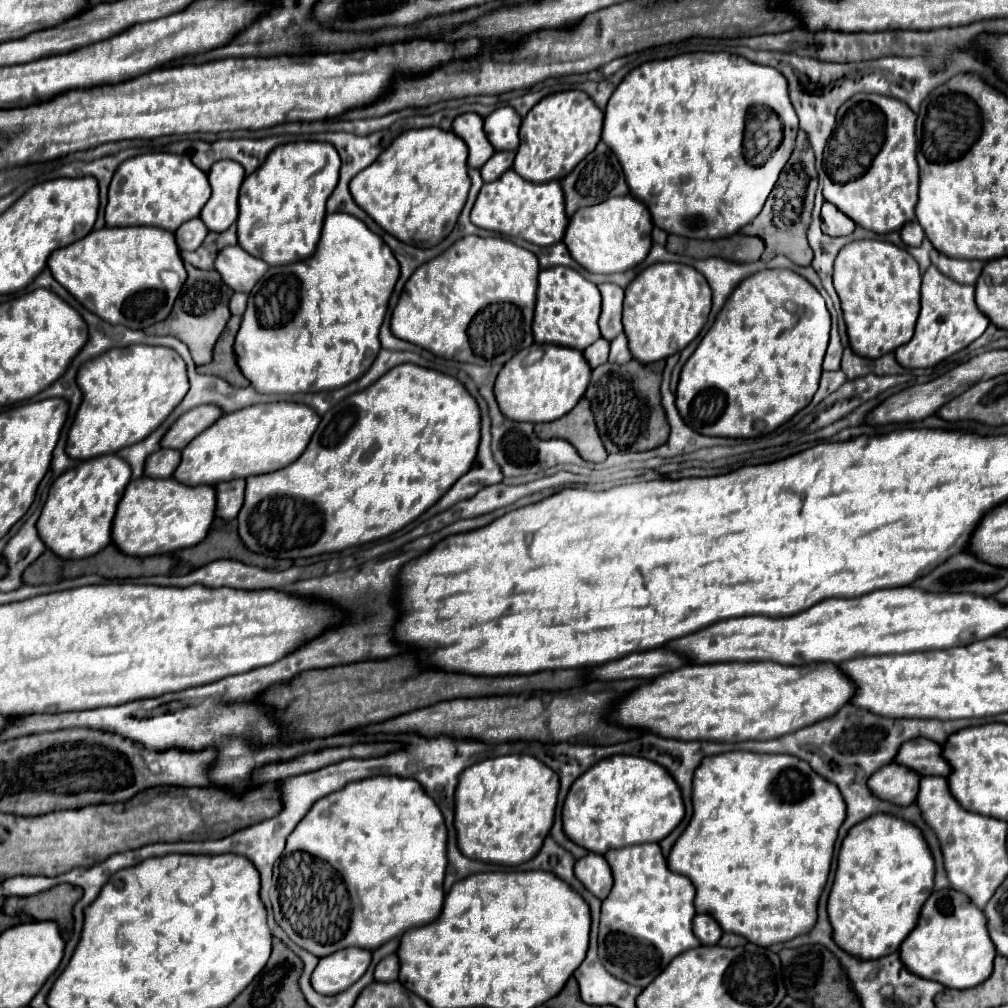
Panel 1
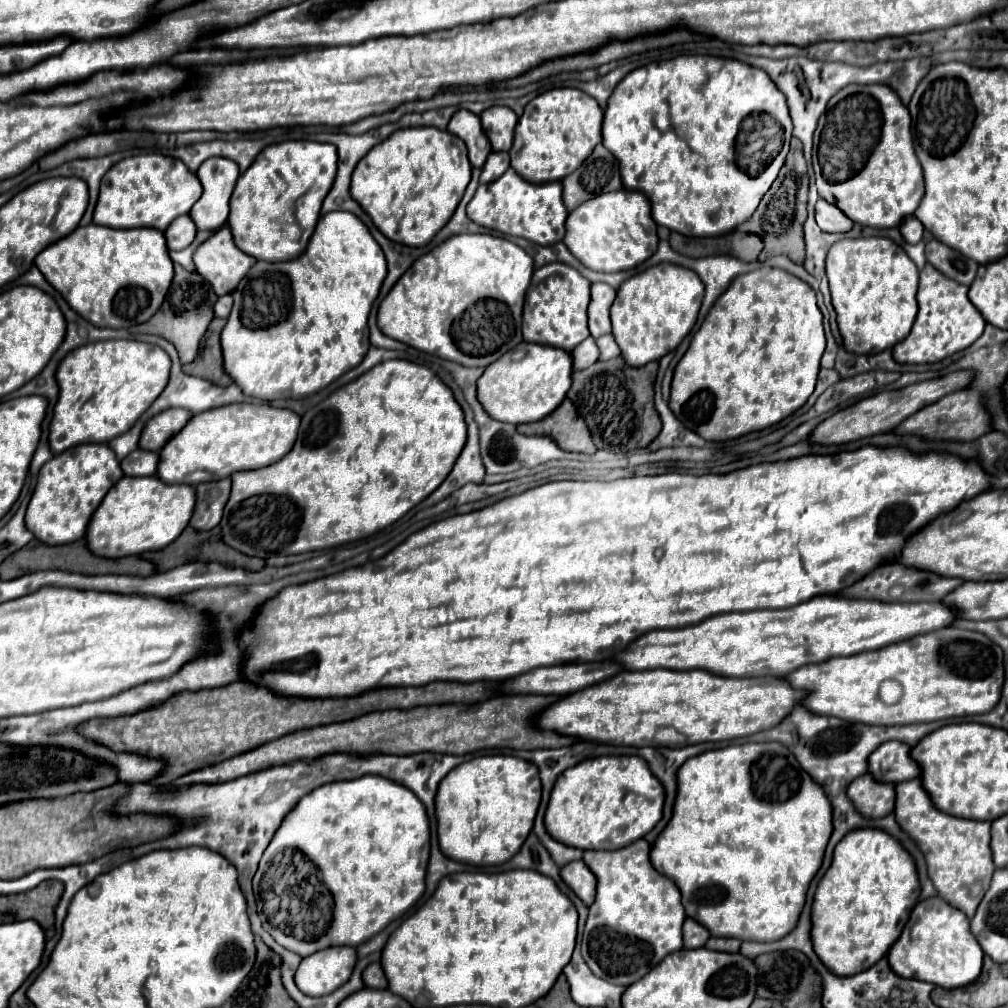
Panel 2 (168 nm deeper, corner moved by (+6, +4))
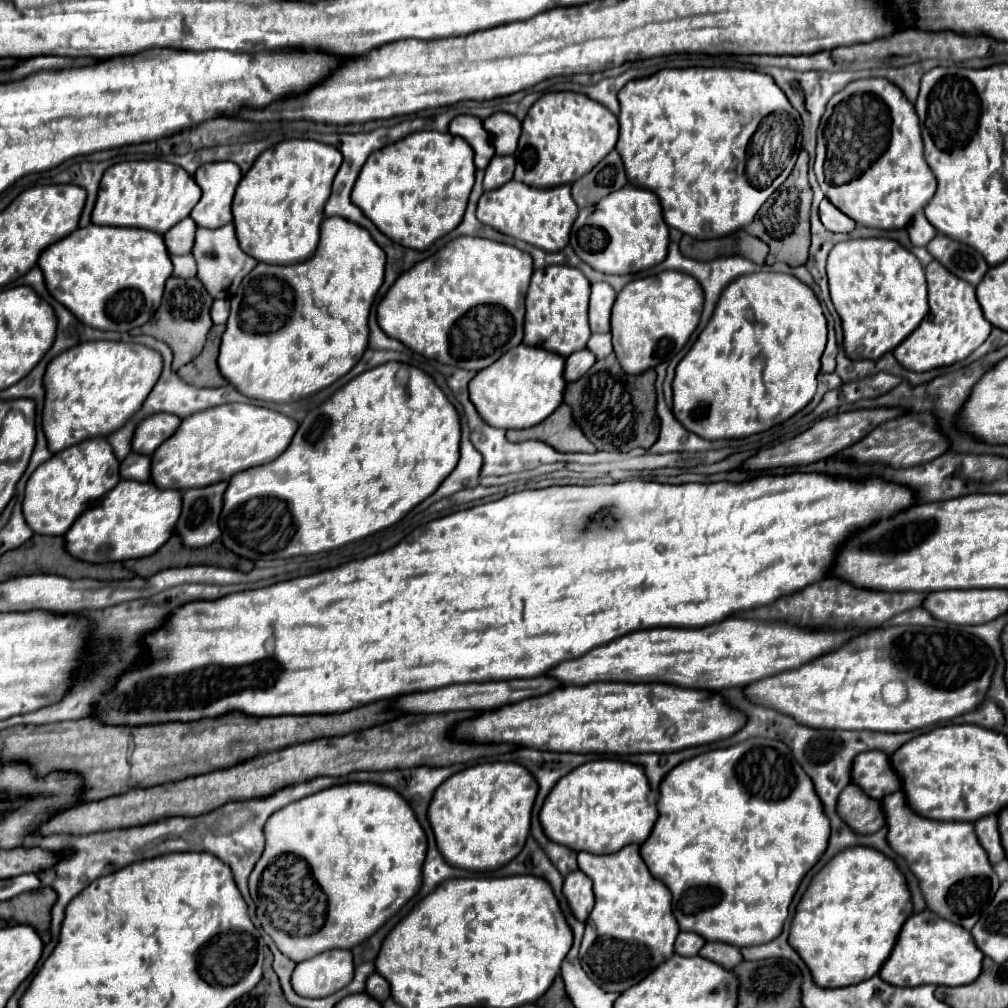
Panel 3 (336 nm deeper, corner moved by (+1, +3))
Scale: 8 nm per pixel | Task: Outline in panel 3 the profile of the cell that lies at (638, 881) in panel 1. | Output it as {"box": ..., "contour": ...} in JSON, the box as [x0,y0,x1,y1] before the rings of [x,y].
{"box":[578,845,680,993],"contour":[[[626,845],[624,849],[612,855],[594,855],[594,853],[578,853],[578,869],[586,873],[594,883],[594,911],[586,921],[584,939],[580,945],[580,963],[586,975],[602,989],[622,993],[628,987],[642,981],[648,973],[652,973],[660,963],[674,955],[674,941],[680,933],[678,923],[672,915],[672,895],[666,885],[654,879],[640,857],[638,845]]]}

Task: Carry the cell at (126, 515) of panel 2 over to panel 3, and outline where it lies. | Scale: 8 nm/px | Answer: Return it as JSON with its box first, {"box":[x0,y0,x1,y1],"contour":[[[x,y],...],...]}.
{"box":[64,481,182,563],"contour":[[[120,481],[102,501],[86,509],[74,523],[74,529],[66,533],[64,549],[80,561],[110,563],[140,559],[156,553],[172,535],[180,517],[182,497],[176,489],[158,489],[154,483]]]}

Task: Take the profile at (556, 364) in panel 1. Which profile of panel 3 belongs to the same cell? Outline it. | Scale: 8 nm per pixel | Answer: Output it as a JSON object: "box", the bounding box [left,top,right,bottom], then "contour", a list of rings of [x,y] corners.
{"box":[468,343,566,429],"contour":[[[522,343],[504,353],[498,361],[494,361],[494,365],[476,373],[476,377],[468,383],[470,401],[488,425],[502,429],[534,427],[550,417],[562,403],[566,389],[562,373],[564,359],[560,355]]]}

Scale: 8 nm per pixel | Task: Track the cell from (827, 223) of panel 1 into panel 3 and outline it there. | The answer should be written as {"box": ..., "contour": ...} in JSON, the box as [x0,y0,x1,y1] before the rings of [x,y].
{"box":[820,199,856,233],"contour":[[[822,199],[820,203],[820,221],[824,223],[826,229],[834,233],[850,233],[856,227],[856,223],[840,209],[836,209],[828,199]]]}

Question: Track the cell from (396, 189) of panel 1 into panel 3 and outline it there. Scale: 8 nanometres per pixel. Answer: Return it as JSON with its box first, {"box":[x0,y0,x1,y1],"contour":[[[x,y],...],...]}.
{"box":[352,131,474,251],"contour":[[[418,131],[374,151],[368,157],[352,189],[352,201],[362,209],[362,213],[366,213],[366,217],[370,217],[370,221],[374,221],[374,225],[378,225],[378,229],[382,229],[382,233],[386,233],[386,237],[402,247],[424,251],[436,239],[460,225],[468,205],[468,195],[474,185],[474,171],[474,153],[470,145],[462,141],[462,137],[438,131]]]}

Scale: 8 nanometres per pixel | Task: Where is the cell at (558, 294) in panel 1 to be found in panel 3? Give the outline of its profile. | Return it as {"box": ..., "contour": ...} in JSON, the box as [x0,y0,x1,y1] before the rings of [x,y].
{"box":[524,265,590,357],"contour":[[[548,265],[536,269],[526,295],[526,319],[524,319],[524,345],[542,347],[562,357],[572,355],[586,347],[590,339],[588,327],[588,297],[590,281],[584,273],[570,265]]]}

